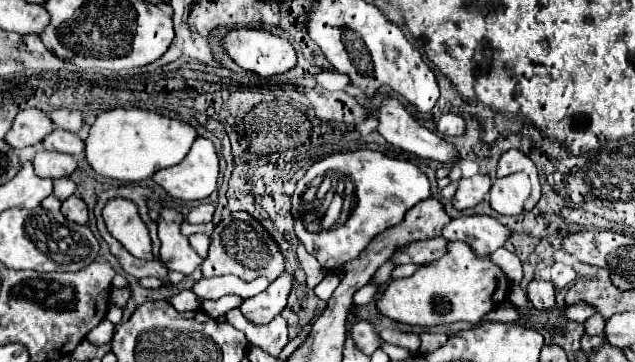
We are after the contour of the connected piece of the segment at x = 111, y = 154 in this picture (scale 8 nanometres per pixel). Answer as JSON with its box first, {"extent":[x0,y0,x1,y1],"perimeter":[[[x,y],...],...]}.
{"extent":[86,108,198,182],"perimeter":[[[116,108],[102,112],[92,124],[90,136],[86,138],[86,158],[100,176],[122,182],[140,182],[152,178],[154,172],[162,168],[182,162],[196,138],[198,132],[188,122],[166,118],[150,110]]]}

